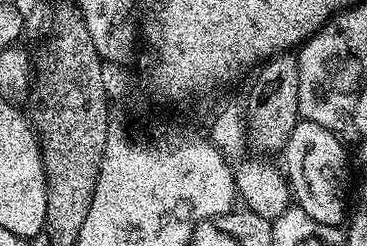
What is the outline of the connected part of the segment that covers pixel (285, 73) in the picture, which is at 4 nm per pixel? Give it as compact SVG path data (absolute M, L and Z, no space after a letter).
M292 51L273 56L256 69L257 77L249 88L249 97L243 103L243 115L247 125L247 144L251 149L258 148L258 153L280 153L285 147L291 130L295 130L301 119L299 110L299 66Z

